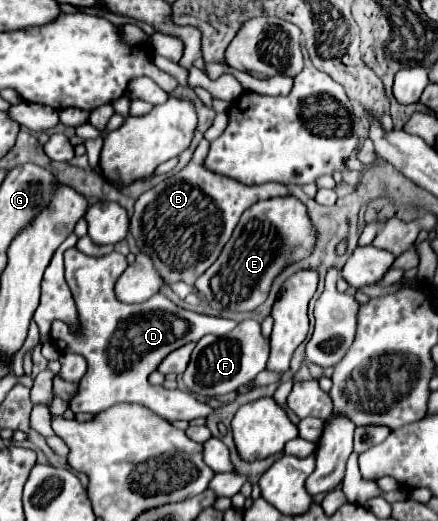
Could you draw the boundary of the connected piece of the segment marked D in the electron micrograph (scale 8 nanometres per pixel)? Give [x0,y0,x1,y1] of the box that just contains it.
[50,248,238,420]

